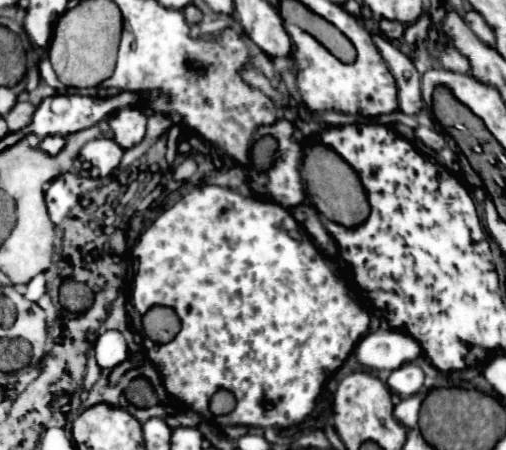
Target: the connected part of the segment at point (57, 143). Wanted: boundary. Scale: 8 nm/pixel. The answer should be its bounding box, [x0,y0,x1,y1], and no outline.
[39,136,65,156]

